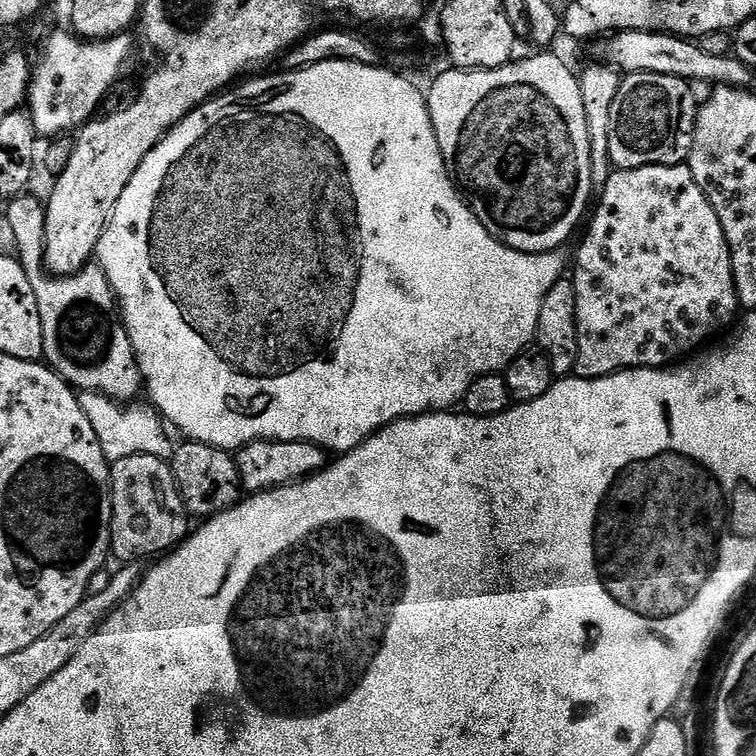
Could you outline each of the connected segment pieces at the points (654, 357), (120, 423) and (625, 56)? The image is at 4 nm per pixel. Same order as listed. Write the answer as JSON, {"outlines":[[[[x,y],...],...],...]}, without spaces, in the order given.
{"outlines":[[[[657,162],[654,166],[613,171],[612,177],[608,179],[599,196],[591,213],[592,221],[590,221],[591,216],[587,221],[588,233],[585,234],[584,241],[576,252],[576,260],[574,256],[574,267],[571,269],[573,272],[570,272],[576,295],[576,325],[578,326],[578,358],[575,375],[582,376],[585,380],[593,380],[615,372],[625,372],[627,368],[666,368],[675,365],[687,357],[684,356],[687,352],[695,353],[697,351],[695,348],[703,340],[710,339],[715,332],[722,331],[724,327],[727,329],[737,319],[738,301],[732,273],[732,255],[730,246],[726,242],[726,234],[722,230],[722,222],[718,222],[718,214],[714,214],[714,206],[710,206],[706,194],[700,189],[698,182],[694,182],[694,174],[684,162]]],[[[83,392],[79,397],[80,408],[90,419],[104,457],[110,464],[121,461],[122,458],[133,457],[134,454],[150,454],[163,460],[171,459],[174,444],[173,441],[170,442],[164,430],[165,425],[155,409],[142,408],[139,404],[123,406],[99,392]]],[[[619,31],[611,37],[611,40],[612,45],[608,48],[607,59],[624,74],[634,72],[670,74],[686,81],[705,79],[715,86],[730,88],[748,88],[754,76],[753,69],[746,67],[735,55],[714,58],[714,54],[706,54],[706,50],[702,50],[699,43],[682,36],[672,36],[669,32]]]]}

